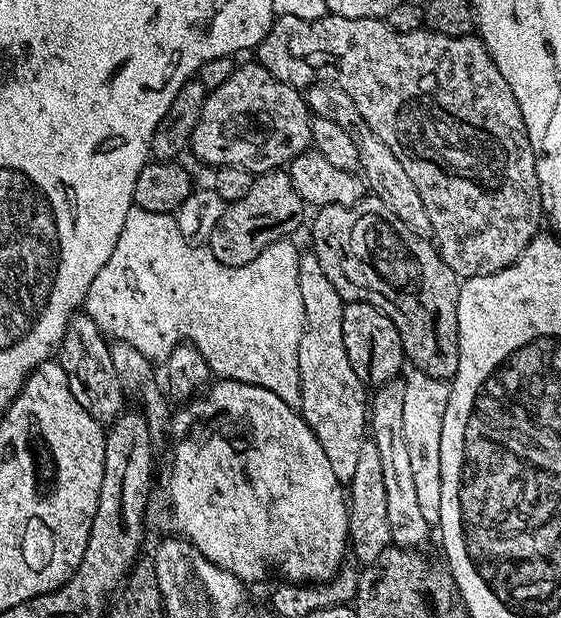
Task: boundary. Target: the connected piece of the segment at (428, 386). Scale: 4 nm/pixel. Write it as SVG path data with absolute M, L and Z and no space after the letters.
M413 369L408 382L403 383L404 403L402 424L406 432L406 444L410 448L410 468L414 468L414 492L418 492L418 508L430 524L440 521L442 504L442 480L440 479L440 445L442 444L442 416L448 403L449 383L442 378L431 378Z

